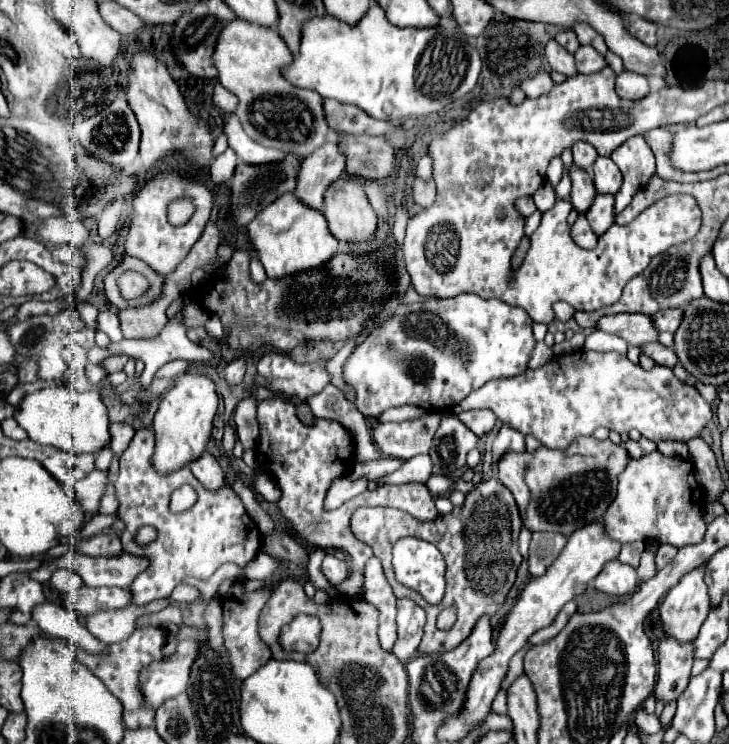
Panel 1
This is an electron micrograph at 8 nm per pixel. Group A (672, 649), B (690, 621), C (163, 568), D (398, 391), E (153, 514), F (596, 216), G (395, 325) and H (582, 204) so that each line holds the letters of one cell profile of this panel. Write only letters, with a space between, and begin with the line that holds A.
A
B
C E
D G
F
H

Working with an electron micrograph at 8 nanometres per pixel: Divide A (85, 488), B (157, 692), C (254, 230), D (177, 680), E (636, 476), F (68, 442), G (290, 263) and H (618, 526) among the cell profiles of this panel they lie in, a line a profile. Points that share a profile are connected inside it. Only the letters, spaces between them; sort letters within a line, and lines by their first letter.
A
B D
C G
E H
F

